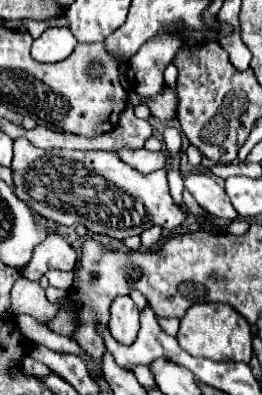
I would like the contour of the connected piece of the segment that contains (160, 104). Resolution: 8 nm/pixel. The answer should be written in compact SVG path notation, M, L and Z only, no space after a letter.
M166 86L164 92L160 96L156 96L156 100L140 100L138 96L130 96L132 106L138 104L146 104L152 110L152 116L156 116L162 122L172 122L176 118L176 106L178 106L178 96L172 94L172 90Z

